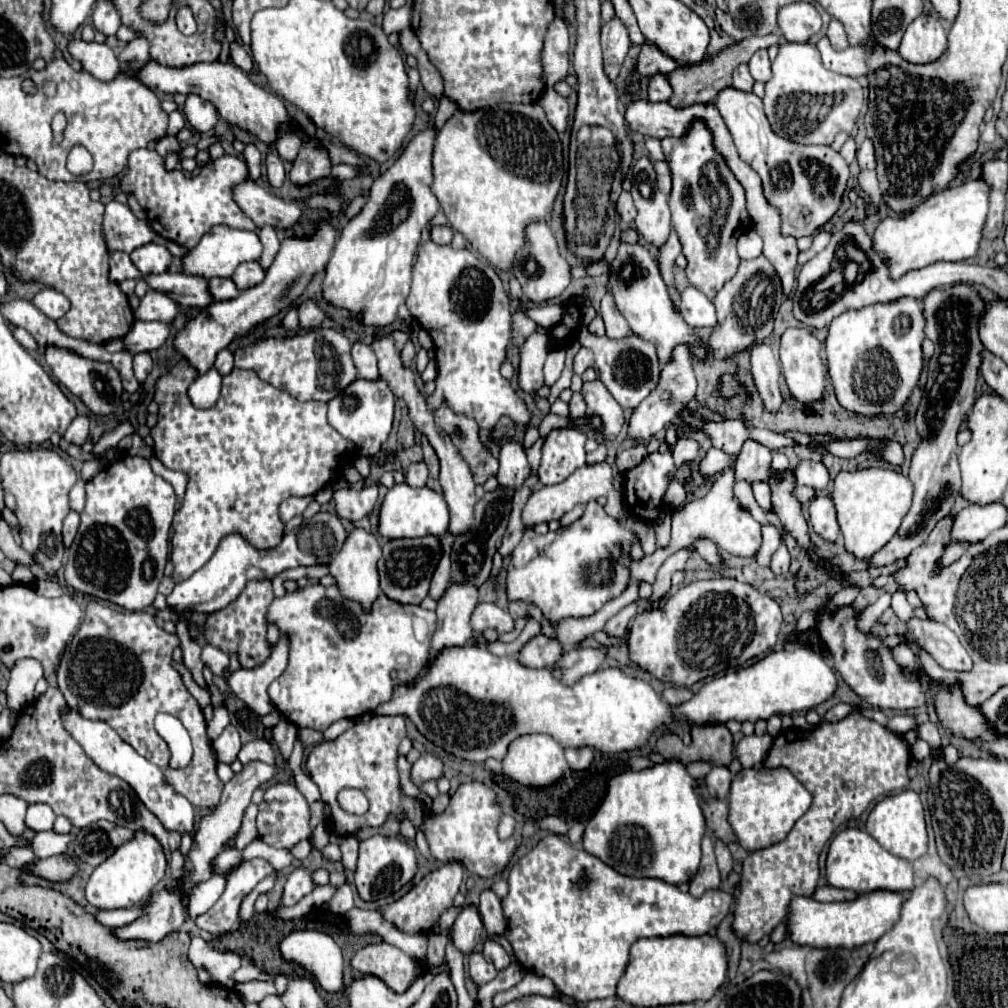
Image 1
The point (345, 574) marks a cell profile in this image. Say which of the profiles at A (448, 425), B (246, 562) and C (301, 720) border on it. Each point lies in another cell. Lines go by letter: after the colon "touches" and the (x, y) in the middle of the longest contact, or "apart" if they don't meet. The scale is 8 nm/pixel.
A: apart
B: touches (339, 550)
C: touches (355, 601)

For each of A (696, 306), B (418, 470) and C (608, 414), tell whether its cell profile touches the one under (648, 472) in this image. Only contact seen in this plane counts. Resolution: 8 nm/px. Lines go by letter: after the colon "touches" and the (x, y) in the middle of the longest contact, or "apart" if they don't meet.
A: apart
B: apart
C: apart

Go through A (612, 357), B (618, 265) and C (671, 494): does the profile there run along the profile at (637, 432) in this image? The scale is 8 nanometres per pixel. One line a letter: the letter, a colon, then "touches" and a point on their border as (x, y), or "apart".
A: touches (650, 392)
B: touches (672, 353)
C: apart

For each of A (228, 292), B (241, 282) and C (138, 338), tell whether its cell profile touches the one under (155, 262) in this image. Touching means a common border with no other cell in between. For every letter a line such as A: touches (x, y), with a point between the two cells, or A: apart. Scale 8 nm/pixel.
A: apart
B: apart
C: apart

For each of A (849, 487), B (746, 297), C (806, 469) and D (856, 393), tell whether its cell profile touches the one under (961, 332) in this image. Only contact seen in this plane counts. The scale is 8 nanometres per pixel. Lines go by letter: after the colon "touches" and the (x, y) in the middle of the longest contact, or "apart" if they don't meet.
A: touches (901, 521)
B: apart
C: apart
D: touches (923, 327)

